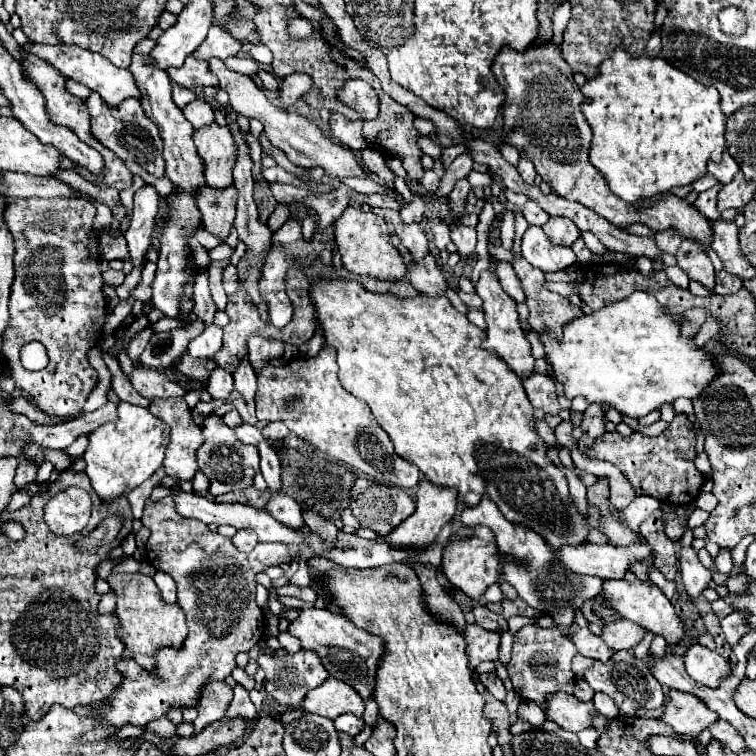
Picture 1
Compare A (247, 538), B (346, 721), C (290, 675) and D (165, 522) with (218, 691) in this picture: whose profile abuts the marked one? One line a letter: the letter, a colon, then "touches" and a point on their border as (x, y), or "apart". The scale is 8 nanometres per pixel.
A: apart
B: apart
C: apart
D: touches (204, 687)

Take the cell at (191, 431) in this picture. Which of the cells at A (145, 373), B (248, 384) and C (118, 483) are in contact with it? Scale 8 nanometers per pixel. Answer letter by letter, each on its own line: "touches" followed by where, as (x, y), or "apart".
A: touches (167, 398)
B: touches (194, 419)
C: touches (168, 429)

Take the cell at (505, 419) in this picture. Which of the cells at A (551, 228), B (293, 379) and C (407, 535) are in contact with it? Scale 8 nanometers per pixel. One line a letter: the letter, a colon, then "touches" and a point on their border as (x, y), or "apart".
A: apart
B: touches (371, 412)
C: touches (441, 486)

